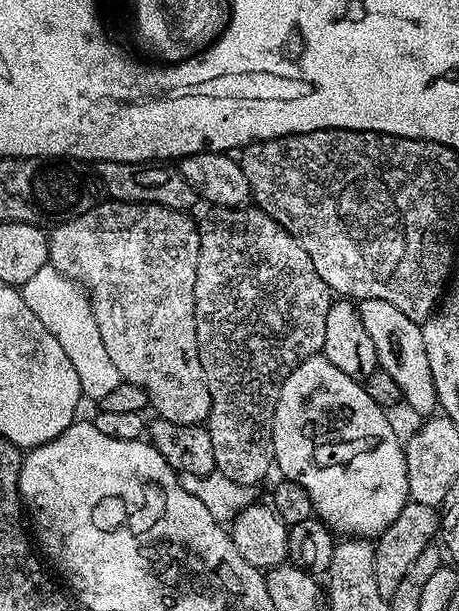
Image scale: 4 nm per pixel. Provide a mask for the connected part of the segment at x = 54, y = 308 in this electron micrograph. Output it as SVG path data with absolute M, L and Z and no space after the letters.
M47 264L28 280L21 288L22 299L32 312L36 312L36 320L44 324L60 340L60 348L68 352L68 360L76 368L76 376L82 381L82 392L87 399L101 400L123 382L120 372L116 372L116 364L108 357L104 348L104 340L100 340L100 328L96 328L96 316L92 312L90 295L82 289L73 278L64 276L55 266Z

